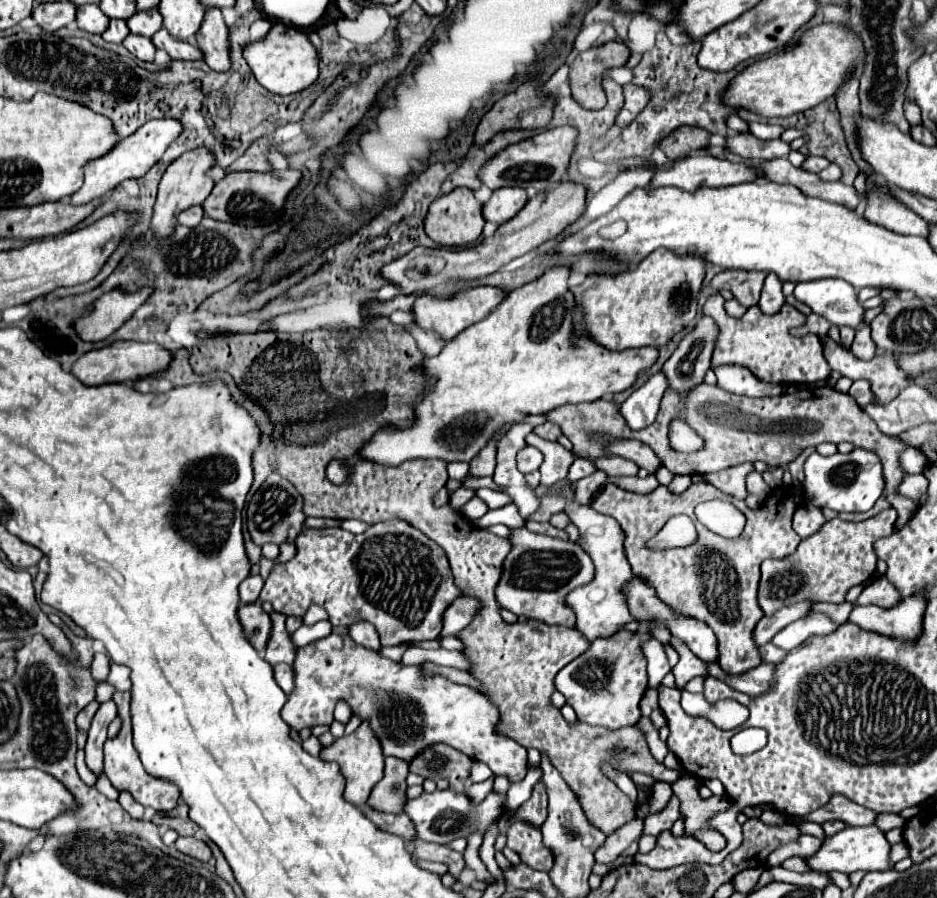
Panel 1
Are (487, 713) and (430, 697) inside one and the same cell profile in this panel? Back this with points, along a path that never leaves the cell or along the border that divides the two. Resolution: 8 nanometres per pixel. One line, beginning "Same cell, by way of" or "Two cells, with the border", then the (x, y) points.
Same cell, by way of (437, 707)

